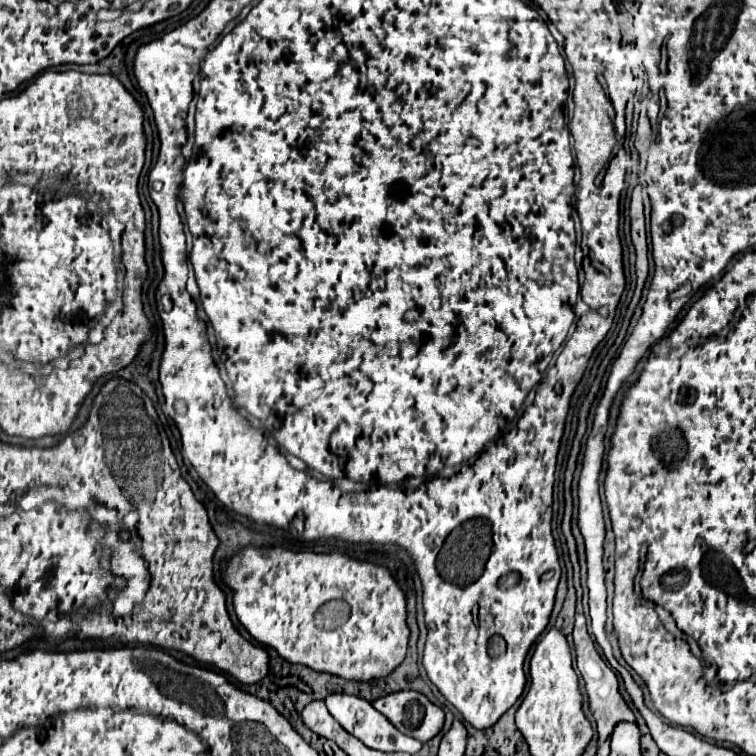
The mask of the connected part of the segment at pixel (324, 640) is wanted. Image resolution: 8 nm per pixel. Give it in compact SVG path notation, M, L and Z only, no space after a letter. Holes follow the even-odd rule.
M245 548L241 554L231 558L223 574L227 586L235 592L235 612L239 622L249 634L265 646L271 646L293 664L305 664L317 672L337 674L347 680L371 680L383 678L397 668L407 652L407 610L405 596L393 576L375 564L359 562L339 553L315 553L311 550L283 550L283 548ZM341 598L351 606L351 618L331 632L315 626L315 612L321 604Z

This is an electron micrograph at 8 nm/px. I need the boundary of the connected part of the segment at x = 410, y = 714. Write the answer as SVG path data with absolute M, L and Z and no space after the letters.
M415 690L391 692L373 702L373 706L389 718L389 722L403 734L421 742L429 742L443 726L445 714L427 696Z

